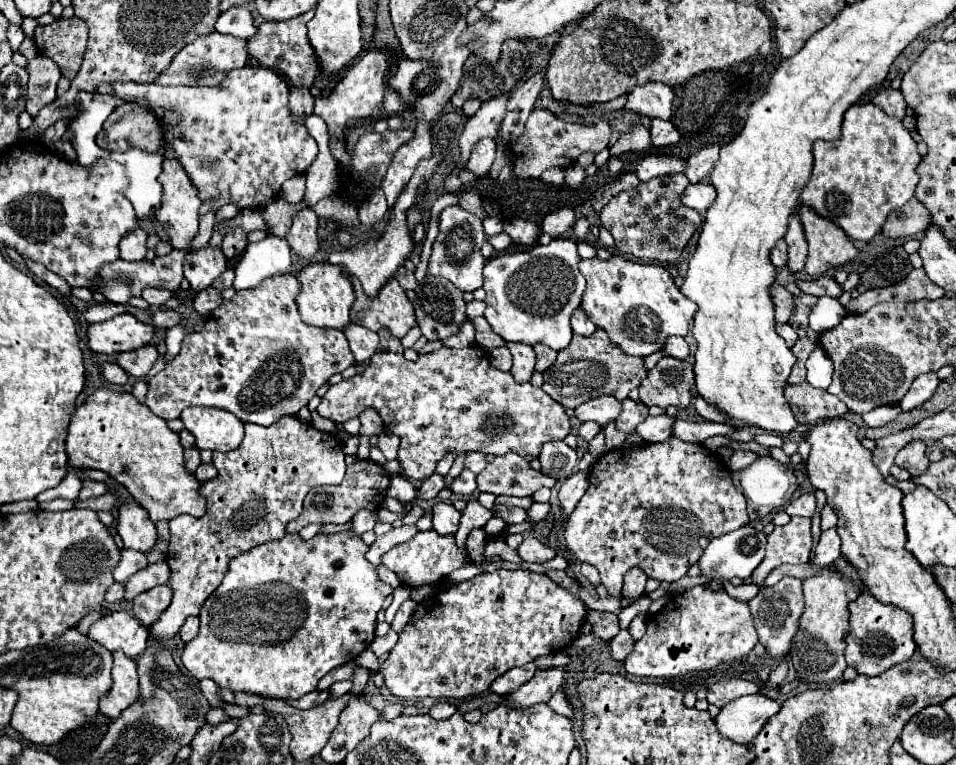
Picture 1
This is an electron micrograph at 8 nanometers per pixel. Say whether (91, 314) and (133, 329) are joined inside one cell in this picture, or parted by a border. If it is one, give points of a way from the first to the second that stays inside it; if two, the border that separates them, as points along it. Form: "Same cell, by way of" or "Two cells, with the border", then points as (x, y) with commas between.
Two cells, with the border (90, 323), (99, 323), (105, 320), (110, 320), (111, 318), (113, 318), (113, 316), (118, 316), (122, 313), (128, 313)

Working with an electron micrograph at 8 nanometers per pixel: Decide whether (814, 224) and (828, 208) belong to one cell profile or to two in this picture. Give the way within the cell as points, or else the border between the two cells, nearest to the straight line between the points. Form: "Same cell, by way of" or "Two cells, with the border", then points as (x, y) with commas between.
Two cells, with the border (800, 204), (811, 206), (819, 216), (834, 222), (840, 229), (843, 229), (852, 240)

